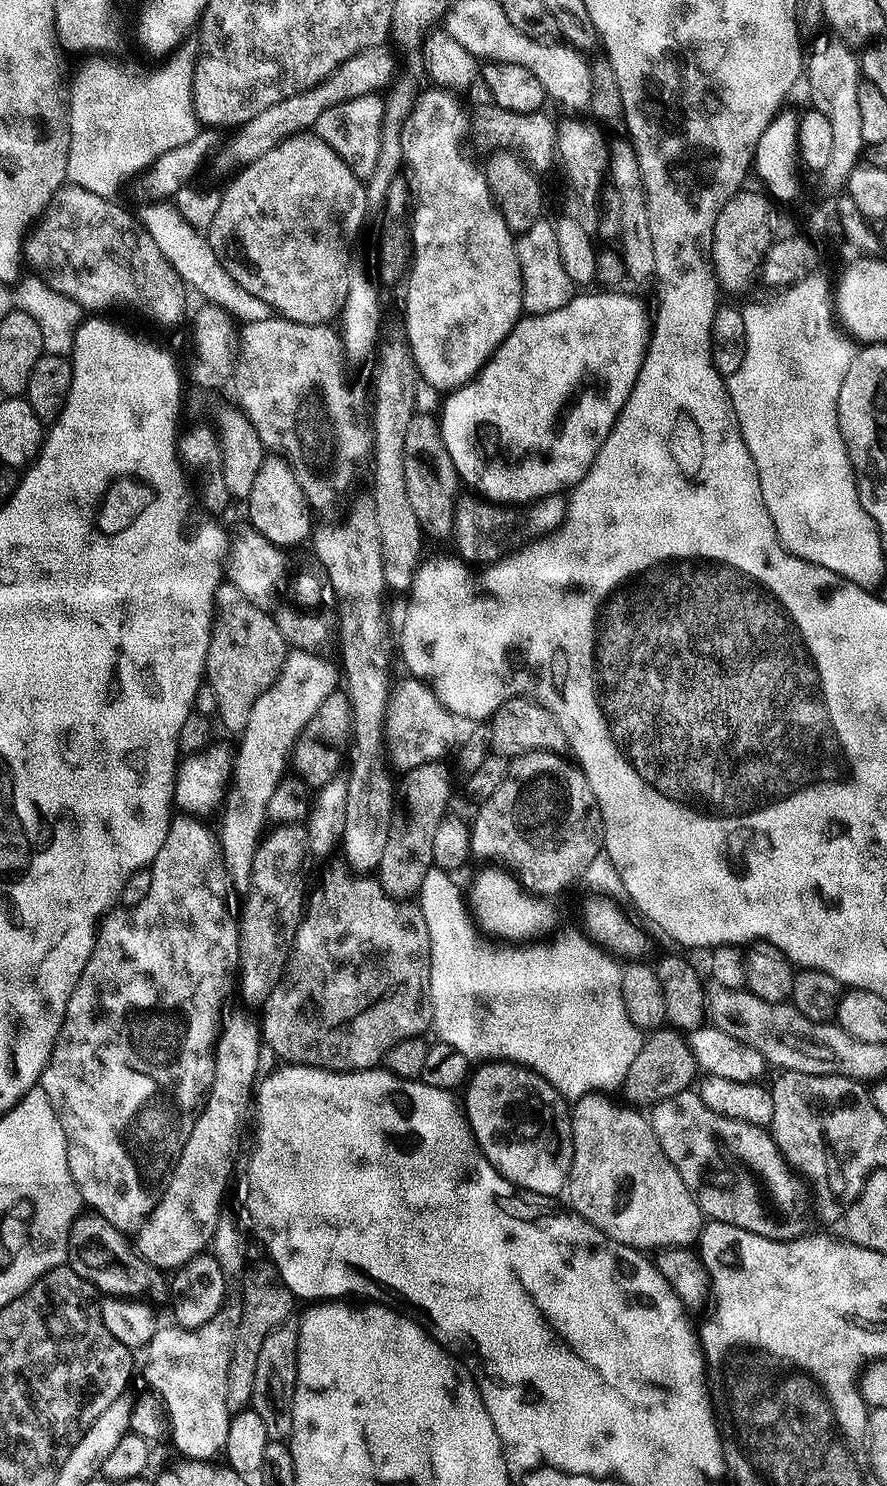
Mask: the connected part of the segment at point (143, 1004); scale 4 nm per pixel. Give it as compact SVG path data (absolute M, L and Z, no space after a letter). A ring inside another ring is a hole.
M191 814L173 815L166 842L162 842L162 850L153 858L150 865L150 894L138 902L138 906L117 907L103 917L96 934L96 945L74 986L74 994L70 994L70 1002L66 1006L66 1014L62 1022L62 1030L58 1034L56 1044L44 1073L40 1075L38 1087L46 1090L46 1098L50 1098L50 1106L54 1106L54 1114L58 1114L58 1122L62 1122L62 1130L68 1143L68 1161L74 1182L78 1186L80 1196L85 1205L95 1215L106 1218L110 1226L119 1232L128 1234L138 1229L144 1219L151 1214L159 1201L161 1192L178 1162L186 1140L194 1128L195 1120L205 1106L205 1100L211 1089L214 1078L213 1048L216 1044L217 1032L220 1031L221 1012L226 1007L228 991L233 991L234 977L237 975L240 960L240 933L238 920L228 909L228 872L224 869L224 857L220 855L217 837L204 825L203 819Z

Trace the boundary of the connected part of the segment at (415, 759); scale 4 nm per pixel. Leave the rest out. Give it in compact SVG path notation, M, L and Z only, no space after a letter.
M407 678L395 685L388 698L388 722L386 742L389 746L390 760L397 769L407 770L429 764L435 760L443 761L448 751L461 743L462 721L455 716L423 680Z

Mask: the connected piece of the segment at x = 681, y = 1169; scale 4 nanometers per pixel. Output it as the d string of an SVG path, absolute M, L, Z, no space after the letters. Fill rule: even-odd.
M696 1090L679 1092L651 1105L650 1123L666 1158L670 1158L682 1182L686 1182L686 1190L692 1192L696 1205L709 1221L726 1222L752 1235L773 1241L795 1241L809 1231L808 1215L812 1208L814 1212L809 1185L797 1175L793 1165L784 1159L765 1129L718 1115L705 1106Z

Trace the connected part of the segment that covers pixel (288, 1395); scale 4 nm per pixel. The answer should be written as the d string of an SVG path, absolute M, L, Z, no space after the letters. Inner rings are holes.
M295 1319L283 1320L278 1327L266 1334L262 1351L258 1354L258 1367L254 1373L254 1394L251 1407L262 1417L269 1440L287 1441L292 1435L292 1407L298 1378L298 1338L300 1325Z

